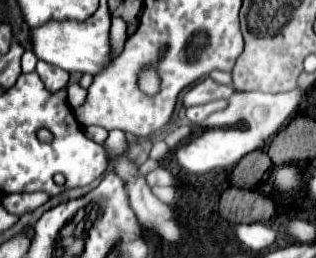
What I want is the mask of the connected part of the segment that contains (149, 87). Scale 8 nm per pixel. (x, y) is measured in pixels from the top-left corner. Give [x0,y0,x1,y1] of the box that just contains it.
[138,68,160,96]

